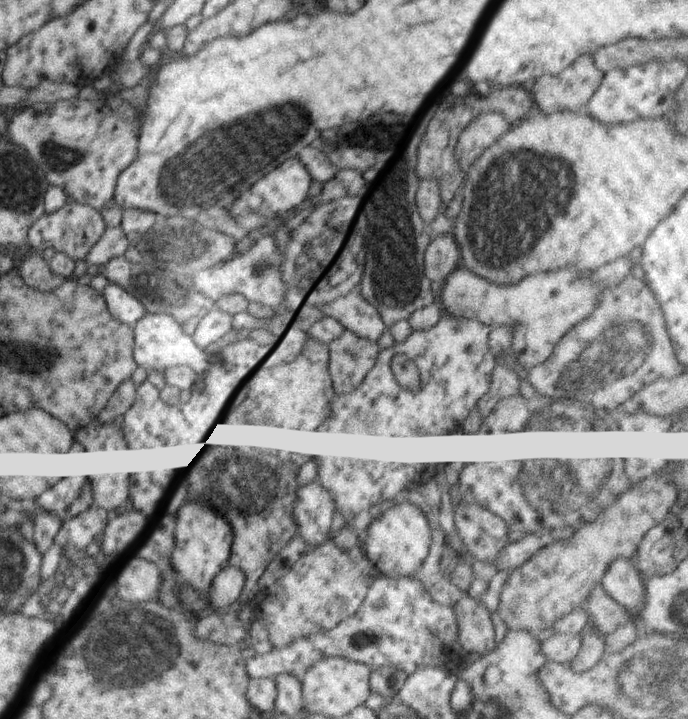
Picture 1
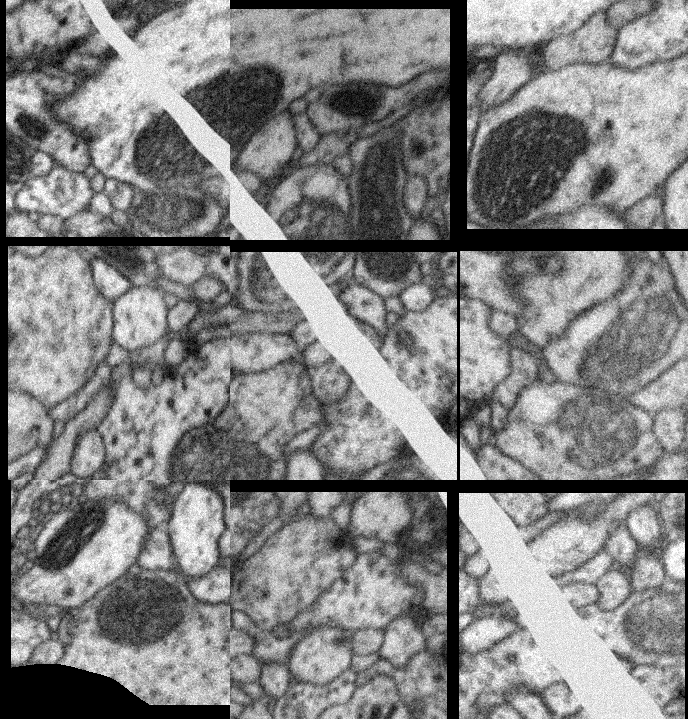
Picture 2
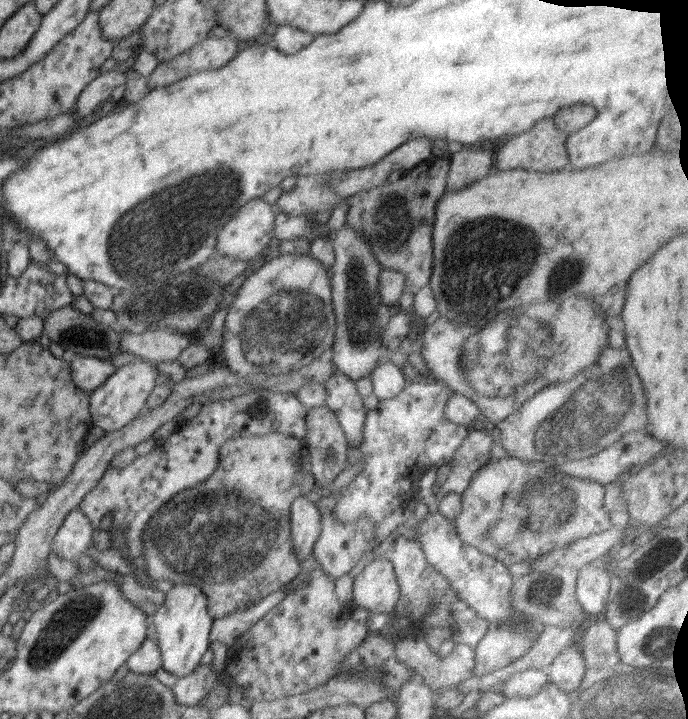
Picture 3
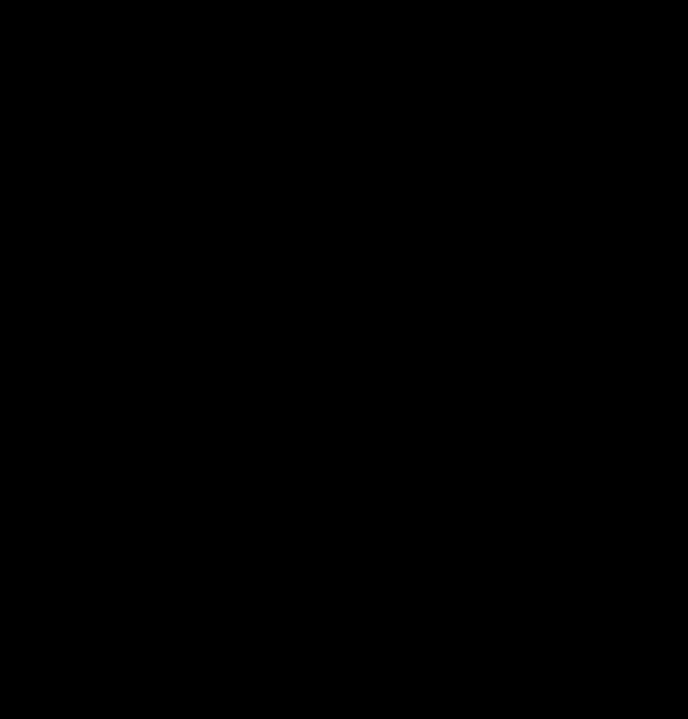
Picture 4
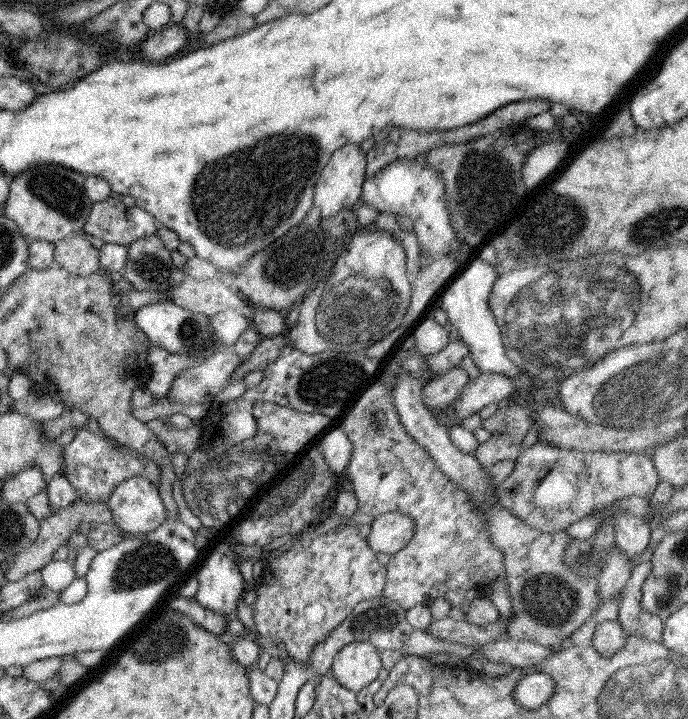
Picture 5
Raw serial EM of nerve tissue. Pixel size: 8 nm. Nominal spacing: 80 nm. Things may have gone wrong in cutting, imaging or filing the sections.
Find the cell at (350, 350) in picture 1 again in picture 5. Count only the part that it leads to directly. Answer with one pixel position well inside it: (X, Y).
(448, 558)

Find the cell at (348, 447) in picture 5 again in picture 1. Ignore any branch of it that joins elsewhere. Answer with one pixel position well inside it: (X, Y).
(314, 510)

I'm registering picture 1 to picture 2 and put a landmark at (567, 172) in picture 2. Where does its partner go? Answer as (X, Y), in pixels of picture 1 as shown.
(555, 218)

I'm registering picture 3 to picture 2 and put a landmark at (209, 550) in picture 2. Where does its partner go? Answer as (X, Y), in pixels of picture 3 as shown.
(193, 645)

